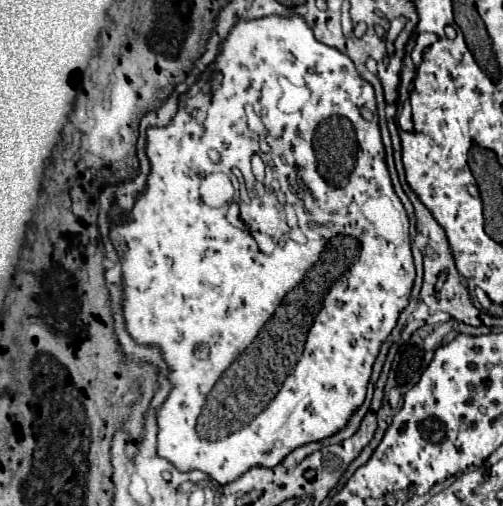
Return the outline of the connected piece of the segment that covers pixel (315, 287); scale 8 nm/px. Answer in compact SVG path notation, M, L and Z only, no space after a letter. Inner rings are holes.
M266 16L266 18L258 18L258 20L250 20L250 22L248 22L248 20L238 20L238 22L234 24L234 28L232 28L228 40L224 42L224 52L220 54L220 60L216 60L216 64L212 64L212 80L210 80L210 82L212 82L212 102L210 102L210 106L208 106L208 112L206 112L206 118L204 118L202 124L200 124L200 122L198 122L198 120L196 120L188 110L180 108L178 114L174 116L174 120L172 120L168 126L164 126L164 128L150 128L150 130L148 130L148 156L150 156L150 162L152 162L152 172L150 172L150 176L148 176L148 194L142 194L142 196L136 200L136 204L134 204L134 208L132 208L132 220L128 220L128 224L115 224L112 226L110 229L110 239L118 252L122 265L122 272L124 272L124 318L126 318L126 328L128 328L128 332L132 334L132 338L134 338L136 342L140 342L140 344L158 344L158 346L162 348L162 352L164 352L164 358L166 358L168 366L170 366L170 380L172 380L174 388L172 388L170 396L168 396L168 400L164 402L164 408L160 408L160 412L158 412L158 420L160 420L160 432L158 432L158 454L160 454L162 458L170 460L170 462L172 462L178 470L182 470L182 472L190 472L190 470L196 470L196 468L198 468L198 470L206 472L214 482L218 482L218 484L226 484L226 482L236 480L238 476L242 476L242 474L244 474L246 470L250 470L252 466L268 466L268 468L274 468L274 466L276 466L278 462L282 462L284 456L290 454L294 448L304 446L304 444L314 442L314 440L328 438L328 436L336 434L340 428L346 426L346 422L350 420L350 416L352 416L352 414L356 412L356 408L364 402L364 396L366 396L366 384L368 384L368 380L370 380L372 364L374 364L374 360L376 360L376 356L378 356L378 350L380 350L382 342L386 340L386 336L388 336L388 334L392 332L392 328L396 326L396 320L398 320L398 314L402 312L402 308L406 308L406 304L408 304L410 290L412 290L412 284L414 284L414 262L412 262L409 219L408 216L406 216L406 210L404 210L400 198L396 196L396 192L394 192L394 188L392 188L390 174L388 174L386 160L384 160L384 146L382 146L380 128L378 128L378 112L376 112L376 96L374 96L374 88L372 88L372 84L368 84L366 80L362 80L362 76L358 74L358 70L354 68L352 60L350 60L346 54L338 52L336 48L328 48L326 44L320 44L320 42L314 38L314 34L312 34L312 30L308 28L308 24L304 24L304 20L300 20L300 16L290 16L288 20L284 20L282 16ZM246 104L252 104L252 106L254 106L254 112L262 118L262 122L264 122L264 126L266 126L266 130L268 130L266 140L268 140L268 144L271 146L269 155L273 161L273 169L275 170L273 171L273 179L278 180L280 189L286 196L286 203L296 208L298 228L304 232L304 236L306 236L306 244L298 244L298 242L286 238L286 232L290 231L290 227L286 221L284 208L279 204L275 193L266 188L263 183L257 182L252 173L251 158L255 153L259 152L260 145L258 140L260 140L260 137L255 132L248 130L248 126L246 126L246 112L244 112L244 106L246 106ZM366 112L372 112L372 118L370 118L370 120L366 120L366 118L362 116L362 114L366 114ZM210 148L214 148L214 150L220 152L222 160L220 160L218 164L214 164L212 160L208 160L208 150L210 150ZM234 168L240 170L246 189L254 189L254 193L252 190L249 191L249 195L254 196L254 198L250 198L250 206L244 204L244 202L240 200L240 183L238 178L232 173L234 172ZM212 172L223 172L229 176L235 189L234 197L236 198L234 198L234 200L240 204L240 218L244 220L244 224L246 224L250 230L260 230L260 232L266 232L266 234L270 234L270 236L274 238L276 248L274 248L274 252L272 252L270 256L260 252L260 248L258 248L256 240L252 238L250 230L240 230L240 228L232 226L232 224L226 220L226 210L228 210L226 206L224 206L224 208L210 208L210 206L206 206L206 204L202 202L200 192L198 192L198 188L200 188L200 180L204 178L204 174L212 174ZM364 202L370 202L372 206L378 206L378 212L382 214L382 216L380 216L380 222L372 222L366 214L362 214L362 206L364 206ZM302 326L310 326L308 336L306 336L304 350L302 350Z

